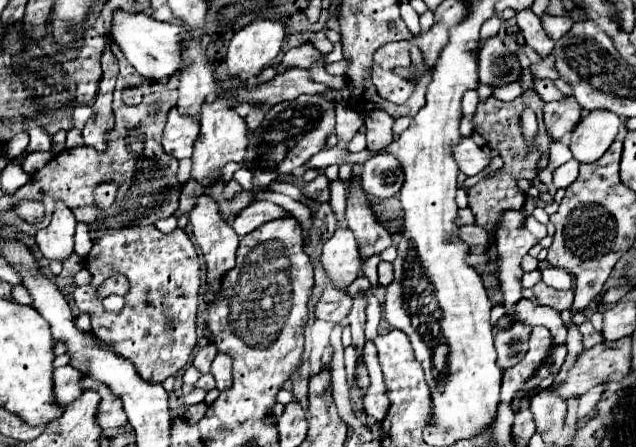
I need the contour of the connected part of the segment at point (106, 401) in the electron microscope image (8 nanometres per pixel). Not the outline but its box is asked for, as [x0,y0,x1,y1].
[79,378,127,428]

